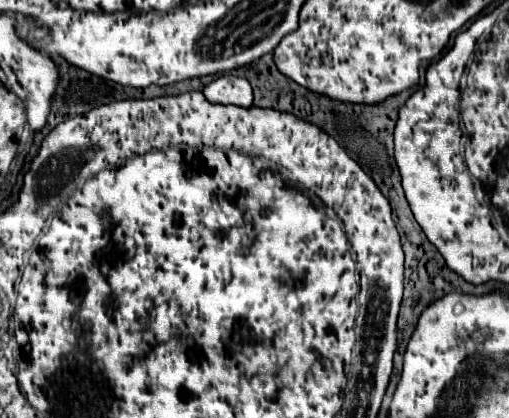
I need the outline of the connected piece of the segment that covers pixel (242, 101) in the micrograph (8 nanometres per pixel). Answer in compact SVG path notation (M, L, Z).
M221 76L203 90L209 102L219 104L235 104L235 106L251 106L253 104L253 90L245 78L239 76Z

